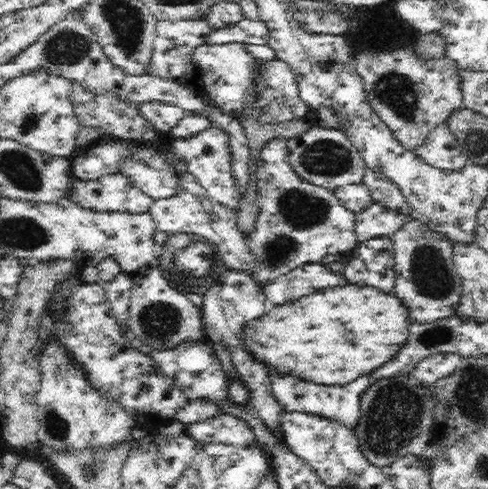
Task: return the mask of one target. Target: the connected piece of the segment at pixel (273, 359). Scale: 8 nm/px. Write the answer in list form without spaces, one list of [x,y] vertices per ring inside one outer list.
[[[350,284],[350,286],[328,288],[326,292],[304,296],[300,300],[276,306],[274,310],[271,306],[268,310],[270,312],[256,318],[254,322],[246,322],[242,326],[242,332],[244,332],[244,336],[240,338],[242,349],[256,362],[264,364],[270,372],[292,376],[302,382],[316,382],[316,384],[328,384],[328,386],[350,384],[356,378],[392,360],[392,356],[402,348],[408,336],[406,334],[408,314],[402,302],[372,286]]]

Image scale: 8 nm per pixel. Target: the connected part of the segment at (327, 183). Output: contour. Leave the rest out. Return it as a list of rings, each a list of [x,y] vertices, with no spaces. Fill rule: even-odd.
[[[317,125],[286,142],[289,161],[294,170],[316,186],[335,190],[348,184],[362,184],[369,169],[359,150],[352,146],[348,137],[338,129]]]

